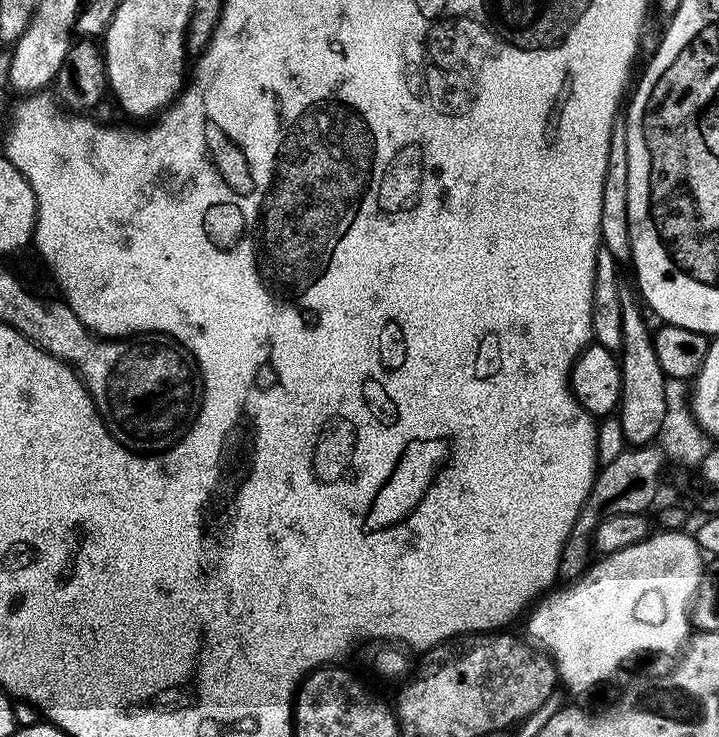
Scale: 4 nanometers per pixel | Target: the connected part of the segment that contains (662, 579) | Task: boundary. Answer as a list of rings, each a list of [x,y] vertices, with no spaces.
[[[687,531],[650,534],[626,550],[597,559],[584,575],[564,586],[568,588],[557,587],[537,599],[527,613],[527,639],[552,657],[563,687],[581,694],[584,684],[607,681],[608,668],[636,648],[669,649],[690,632],[692,606],[702,588],[703,559]]]

